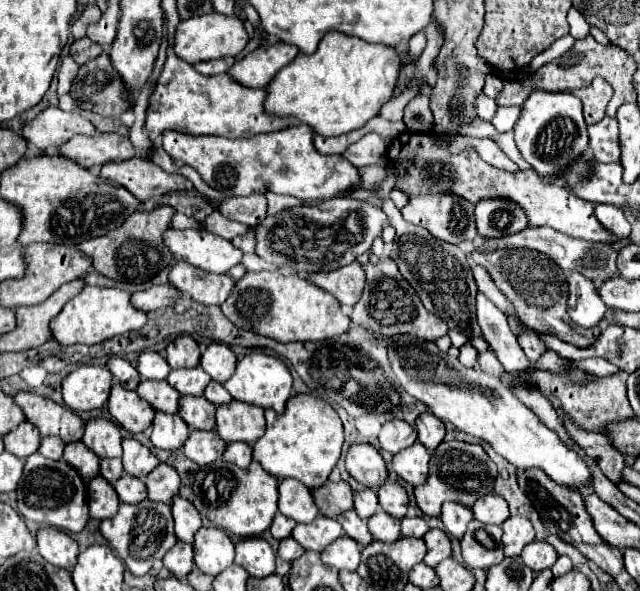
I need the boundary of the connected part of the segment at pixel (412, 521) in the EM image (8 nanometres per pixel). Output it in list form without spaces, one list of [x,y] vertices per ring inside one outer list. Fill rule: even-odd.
[[[404,517],[402,519],[402,535],[404,537],[424,537],[428,525],[420,517]]]

